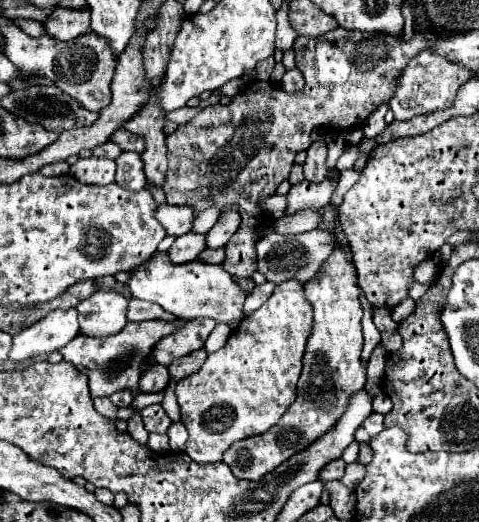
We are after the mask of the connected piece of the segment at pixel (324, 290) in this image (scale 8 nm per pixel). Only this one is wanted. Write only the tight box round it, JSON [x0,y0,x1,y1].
[223,241,367,481]

